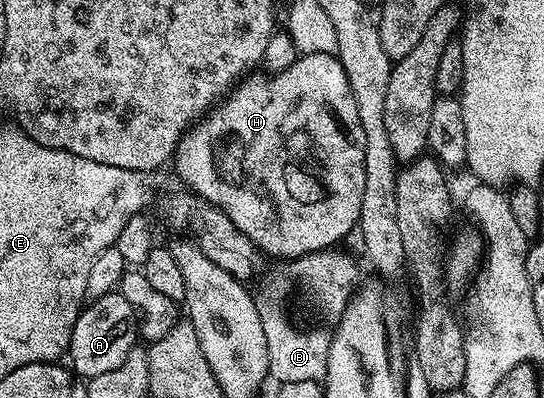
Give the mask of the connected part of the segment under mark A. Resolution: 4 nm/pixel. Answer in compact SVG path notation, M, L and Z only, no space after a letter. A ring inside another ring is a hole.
M113 293L91 300L81 310L66 355L67 358L72 358L71 370L77 376L90 380L98 377L98 373L110 373L110 369L118 369L118 365L126 361L126 357L137 343L137 313L124 295Z

